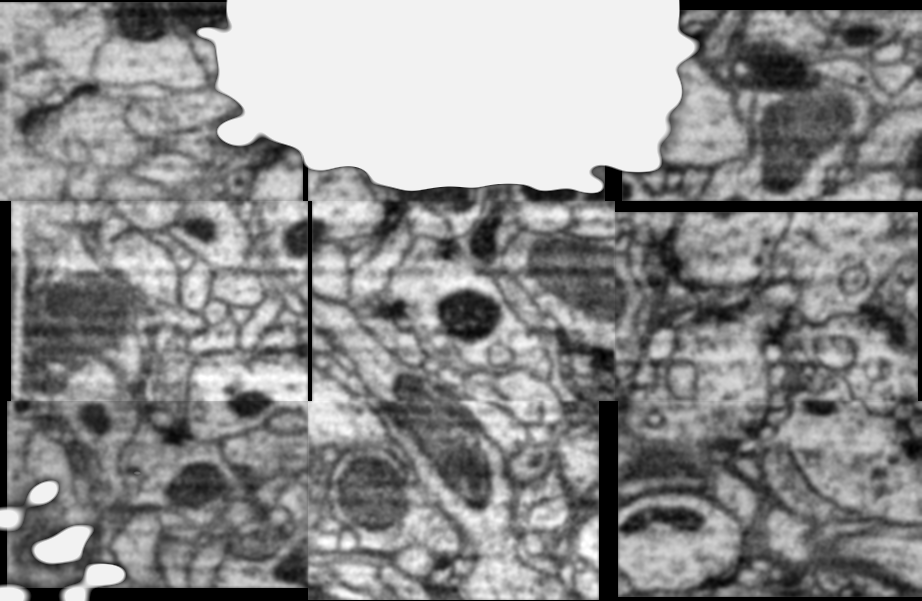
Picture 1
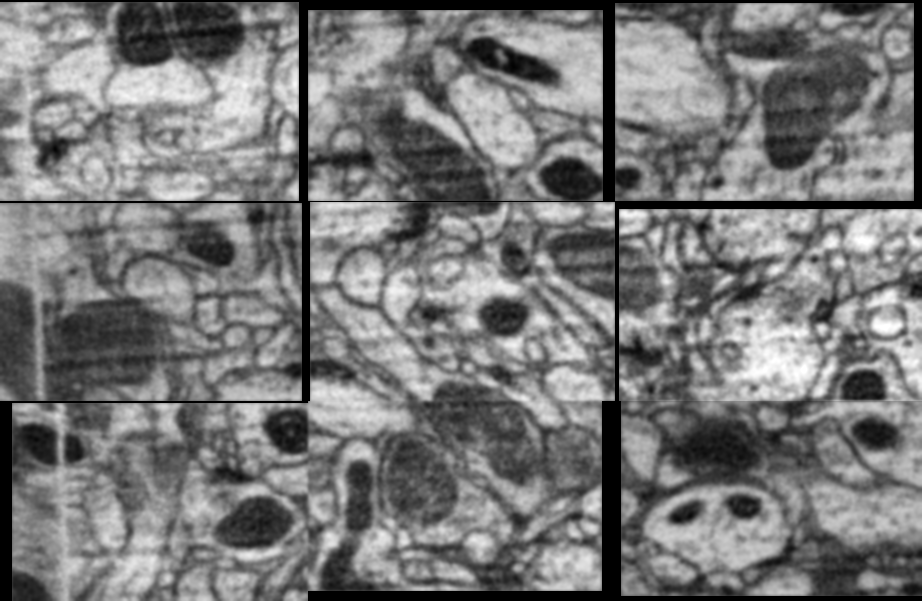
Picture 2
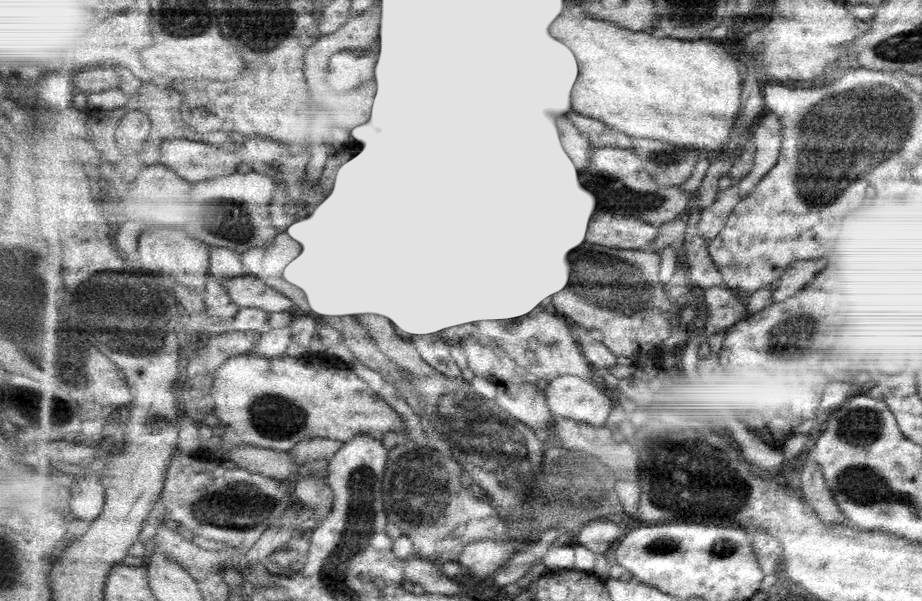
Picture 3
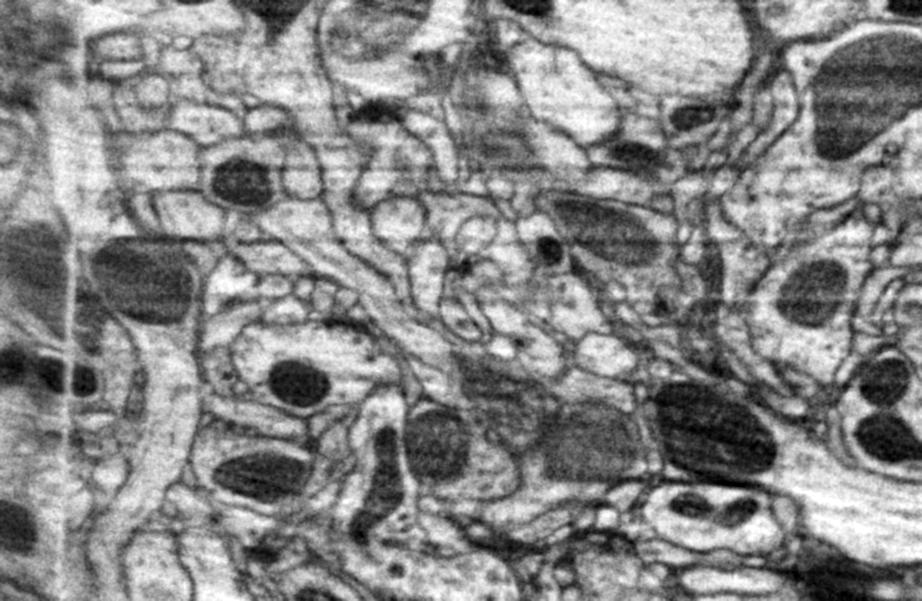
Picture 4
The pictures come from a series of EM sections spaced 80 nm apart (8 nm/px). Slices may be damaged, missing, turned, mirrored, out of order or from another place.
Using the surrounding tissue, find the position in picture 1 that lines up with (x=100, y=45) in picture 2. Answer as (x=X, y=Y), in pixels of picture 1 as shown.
(x=88, y=17)

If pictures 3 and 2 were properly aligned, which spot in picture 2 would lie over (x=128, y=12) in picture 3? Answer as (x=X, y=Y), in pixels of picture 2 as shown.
(x=83, y=44)

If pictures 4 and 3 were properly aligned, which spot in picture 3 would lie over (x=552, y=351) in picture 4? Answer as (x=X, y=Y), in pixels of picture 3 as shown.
(x=530, y=392)

